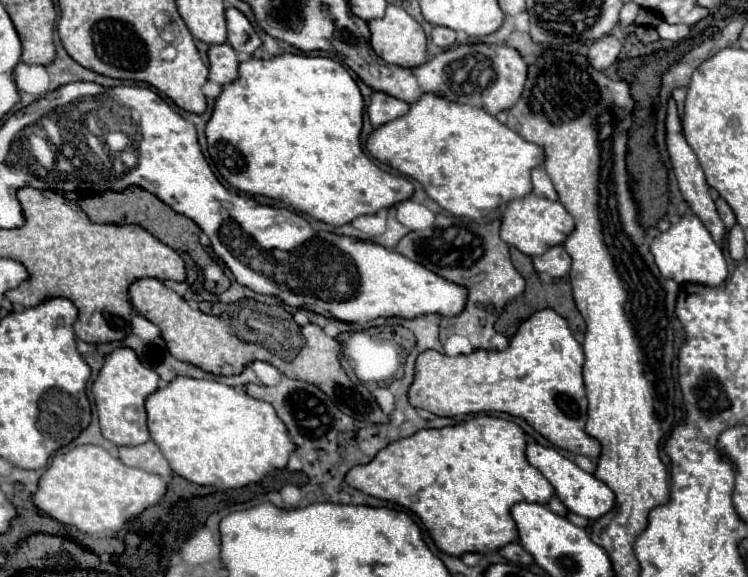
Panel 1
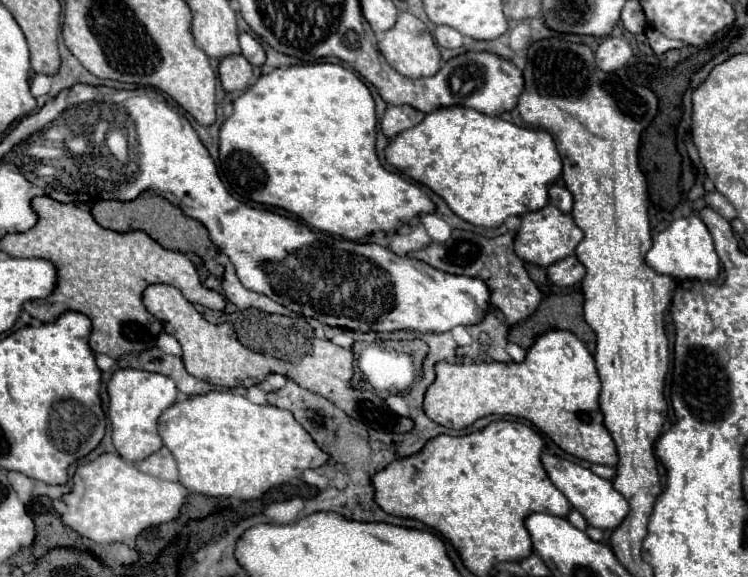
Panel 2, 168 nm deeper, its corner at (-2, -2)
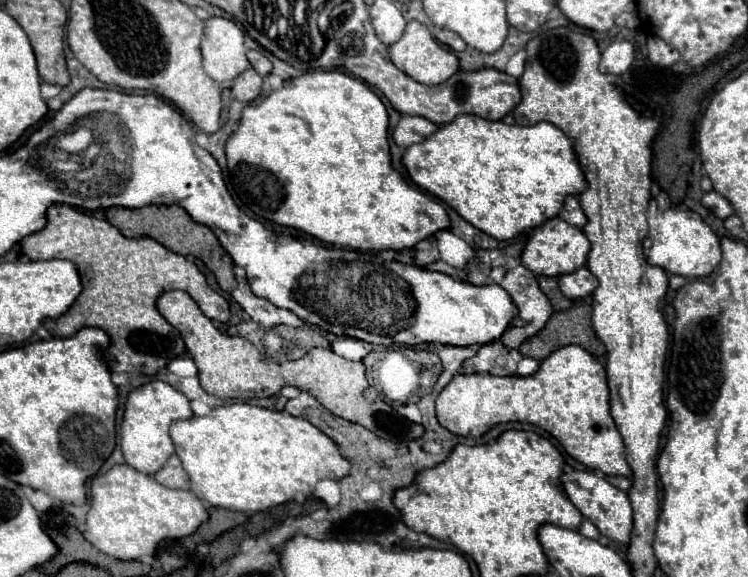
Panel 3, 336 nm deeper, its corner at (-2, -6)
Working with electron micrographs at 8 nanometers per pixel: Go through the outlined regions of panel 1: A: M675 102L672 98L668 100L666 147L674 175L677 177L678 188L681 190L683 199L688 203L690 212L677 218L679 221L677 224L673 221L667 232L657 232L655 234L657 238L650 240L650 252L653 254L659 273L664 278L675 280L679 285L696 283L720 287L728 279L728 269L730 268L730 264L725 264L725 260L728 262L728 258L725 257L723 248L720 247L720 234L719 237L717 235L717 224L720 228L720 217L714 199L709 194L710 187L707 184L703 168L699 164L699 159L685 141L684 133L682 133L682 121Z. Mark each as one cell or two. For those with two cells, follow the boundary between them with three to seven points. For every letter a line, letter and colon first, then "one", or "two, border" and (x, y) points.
A: two, border (690, 212), (700, 220), (710, 236), (718, 243)

